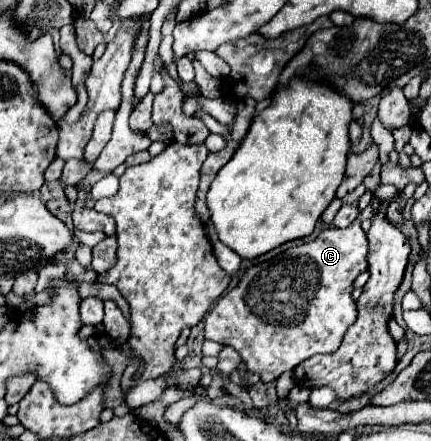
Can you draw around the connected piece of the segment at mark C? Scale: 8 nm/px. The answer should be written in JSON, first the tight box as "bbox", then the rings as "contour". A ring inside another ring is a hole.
{"bbox":[204,185,397,383],"contour":[[[381,185],[373,193],[372,201],[362,210],[362,217],[356,219],[346,229],[324,229],[314,241],[296,245],[280,253],[278,257],[258,263],[250,267],[236,289],[232,289],[226,297],[218,299],[218,303],[204,317],[204,337],[216,341],[220,345],[230,345],[238,351],[248,371],[258,373],[262,383],[276,381],[284,371],[292,371],[296,365],[306,361],[318,353],[334,353],[348,327],[356,321],[356,303],[352,299],[352,283],[354,279],[368,269],[368,239],[361,228],[362,221],[373,217],[373,199],[395,197],[397,190],[392,185]],[[278,291],[288,291],[290,299],[278,299]]]}

